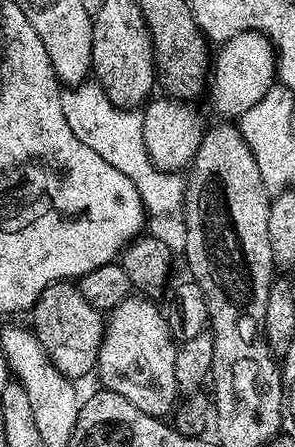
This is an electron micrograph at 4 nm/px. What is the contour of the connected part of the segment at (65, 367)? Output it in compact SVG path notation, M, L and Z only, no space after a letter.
M57 282L46 286L46 290L42 290L36 305L30 309L31 316L31 331L36 333L38 342L48 351L48 356L52 359L53 366L60 373L69 378L77 378L76 376L84 376L88 371L91 373L95 369L98 350L104 337L106 320L97 308L90 306L90 302L86 302L86 298L82 298L79 287L75 283Z

